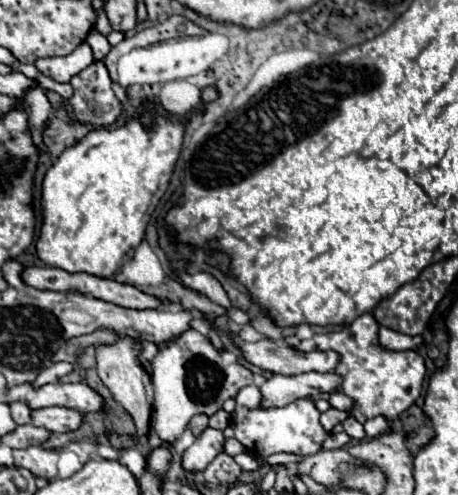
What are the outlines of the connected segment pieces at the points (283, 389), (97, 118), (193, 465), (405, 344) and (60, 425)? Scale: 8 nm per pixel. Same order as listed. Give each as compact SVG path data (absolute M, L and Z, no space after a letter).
M300 373L300 375L272 375L266 383L262 383L262 399L266 399L266 407L282 407L300 397L316 397L320 393L332 393L342 385L342 377L338 373Z
M102 61L92 63L72 77L74 95L68 99L72 109L68 117L72 123L112 125L122 115L122 105L112 91L112 81Z
M204 429L200 437L184 451L182 467L186 471L204 471L208 463L224 451L224 435L218 429Z
M379 324L379 342L384 348L393 351L416 350L423 344L422 336L408 336Z
M42 407L42 409L32 409L30 411L32 423L38 427L44 427L52 433L64 433L64 431L74 431L82 423L82 415L74 409L68 407Z

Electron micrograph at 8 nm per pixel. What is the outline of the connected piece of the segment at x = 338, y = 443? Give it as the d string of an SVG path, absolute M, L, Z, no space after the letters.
M342 431L342 433L332 433L326 441L324 441L324 449L340 449L340 447L344 447L344 445L348 445L352 439L350 439L350 435L346 433L346 431Z

